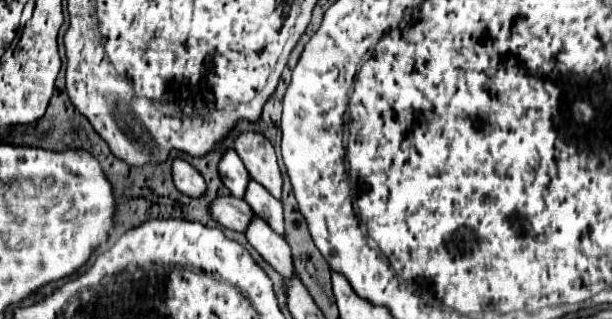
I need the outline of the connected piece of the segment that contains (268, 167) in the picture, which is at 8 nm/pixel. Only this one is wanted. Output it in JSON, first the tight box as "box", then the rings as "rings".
{"box":[233,131,283,199],"rings":[[[245,131],[245,133],[239,133],[239,137],[235,137],[233,149],[241,157],[249,175],[257,183],[267,187],[273,197],[279,199],[283,179],[281,179],[281,171],[279,171],[271,141],[261,133]]]}

